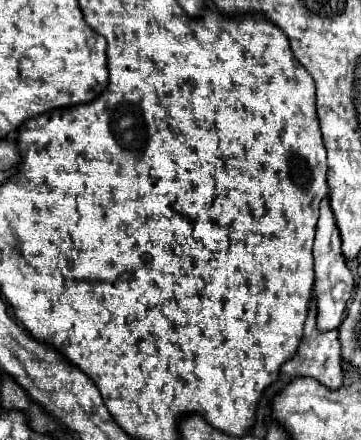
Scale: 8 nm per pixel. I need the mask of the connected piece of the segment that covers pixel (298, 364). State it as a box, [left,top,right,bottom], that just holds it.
[281,300,343,390]

